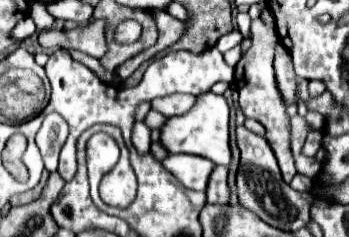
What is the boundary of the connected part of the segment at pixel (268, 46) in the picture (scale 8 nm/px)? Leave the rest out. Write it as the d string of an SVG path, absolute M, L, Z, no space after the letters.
M254 19L250 27L252 35L252 47L244 53L244 57L238 61L238 69L234 67L234 83L238 83L238 93L240 93L240 107L246 117L252 117L260 121L266 127L266 141L270 143L278 165L282 169L282 179L289 184L295 176L294 157L290 151L290 125L288 125L288 115L286 115L286 103L280 97L280 91L276 87L276 77L274 77L274 45L278 43L276 27L266 25L262 19Z

